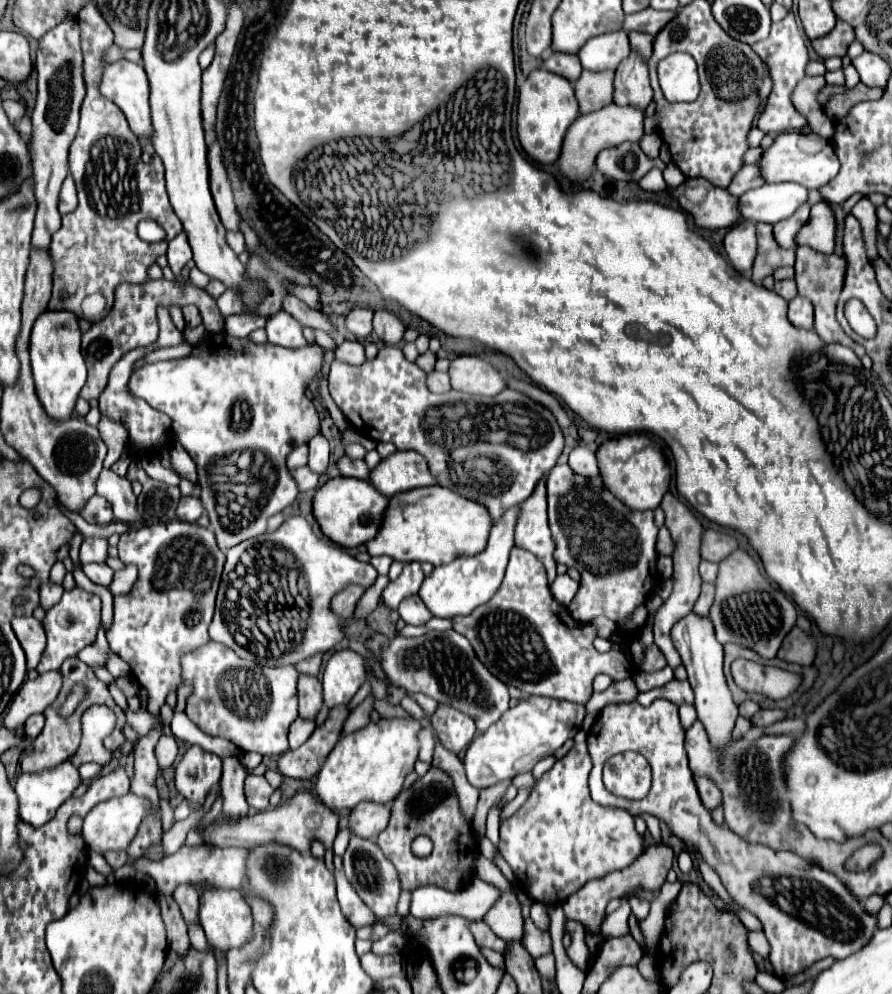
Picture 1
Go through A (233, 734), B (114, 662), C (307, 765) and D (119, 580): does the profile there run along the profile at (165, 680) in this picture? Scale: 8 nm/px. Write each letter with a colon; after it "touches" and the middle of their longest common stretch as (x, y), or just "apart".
A: touches (186, 653)
B: touches (123, 660)
C: apart
D: touches (135, 580)

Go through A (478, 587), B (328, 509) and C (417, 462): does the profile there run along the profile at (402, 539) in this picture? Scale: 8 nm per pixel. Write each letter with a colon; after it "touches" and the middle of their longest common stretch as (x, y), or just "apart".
A: touches (470, 555)
B: touches (382, 523)
C: touches (413, 489)

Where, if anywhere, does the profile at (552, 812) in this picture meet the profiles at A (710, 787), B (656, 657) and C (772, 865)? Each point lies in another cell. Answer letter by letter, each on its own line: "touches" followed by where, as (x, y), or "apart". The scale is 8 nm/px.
A: apart
B: apart
C: touches (588, 784)

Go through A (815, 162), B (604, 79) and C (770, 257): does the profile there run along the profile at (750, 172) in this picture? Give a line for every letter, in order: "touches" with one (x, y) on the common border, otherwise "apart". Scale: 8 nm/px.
A: touches (761, 174)
B: apart
C: apart

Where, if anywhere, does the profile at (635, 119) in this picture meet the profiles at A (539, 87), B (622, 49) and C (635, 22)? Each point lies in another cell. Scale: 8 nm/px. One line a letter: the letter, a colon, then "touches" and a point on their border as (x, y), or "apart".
A: touches (564, 137)
B: apart
C: apart

